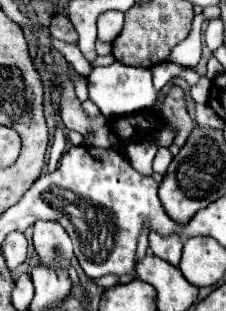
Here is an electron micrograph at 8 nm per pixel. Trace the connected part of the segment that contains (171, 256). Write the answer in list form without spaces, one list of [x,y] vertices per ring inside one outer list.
[[[149,233],[149,247],[151,247],[153,255],[165,259],[171,265],[179,265],[179,261],[181,261],[181,249],[183,249],[181,237],[177,237],[177,235],[161,237],[157,233]]]

